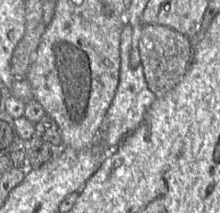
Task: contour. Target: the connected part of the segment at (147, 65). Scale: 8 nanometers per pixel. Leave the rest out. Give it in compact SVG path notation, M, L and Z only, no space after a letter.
M144 25L139 39L139 54L148 88L161 98L184 77L191 59L191 41L185 35L164 25Z

